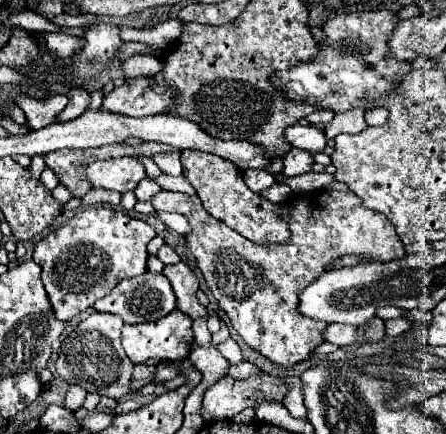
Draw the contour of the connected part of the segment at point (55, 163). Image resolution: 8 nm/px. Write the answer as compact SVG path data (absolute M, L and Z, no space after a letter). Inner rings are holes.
M140 143L140 145L104 145L90 149L60 149L46 155L46 165L55 172L60 183L66 185L74 197L83 197L89 188L86 167L96 159L112 159L112 157L152 157L156 153L178 151L176 147L164 143Z

